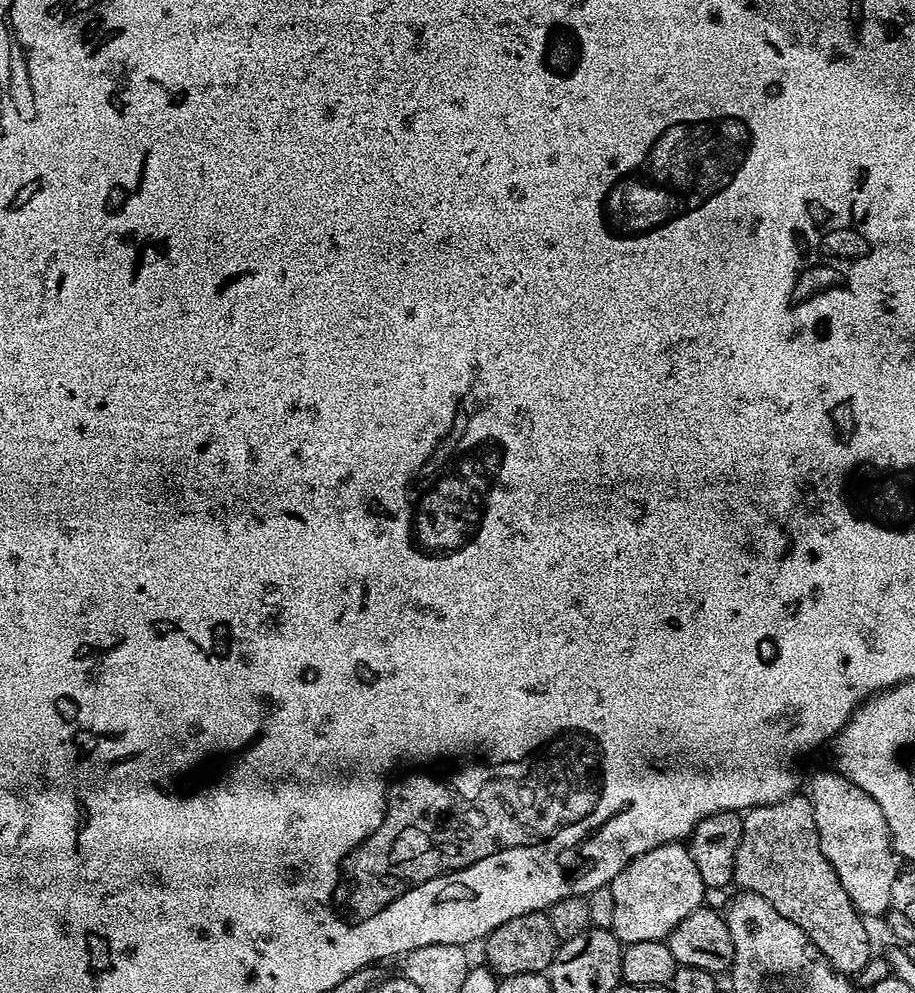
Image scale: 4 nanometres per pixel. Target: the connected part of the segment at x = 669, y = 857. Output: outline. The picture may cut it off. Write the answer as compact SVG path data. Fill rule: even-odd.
M683 843L663 844L654 850L646 850L638 858L634 858L613 878L610 885L614 894L614 922L610 931L620 939L621 945L634 942L667 941L669 934L695 908L704 904L704 883L698 874L698 866L694 866L694 858L690 858L687 847Z

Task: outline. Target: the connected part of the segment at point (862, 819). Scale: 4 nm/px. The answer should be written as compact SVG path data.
M836 770L820 772L813 778L810 799L814 822L818 826L820 849L822 854L826 854L830 866L834 866L834 874L838 874L842 882L842 890L850 894L852 905L861 916L883 917L894 904L892 887L896 884L897 861L882 806L878 806L862 786Z

